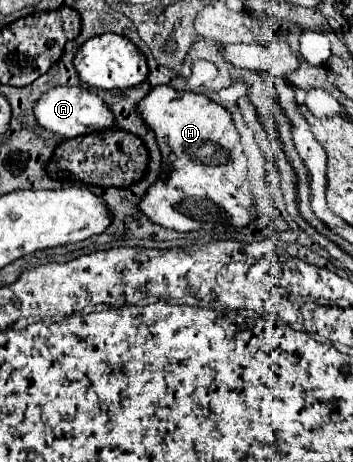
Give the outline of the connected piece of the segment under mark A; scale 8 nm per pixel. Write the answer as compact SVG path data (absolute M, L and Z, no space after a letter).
M54 86L50 88L34 106L36 120L42 128L60 134L62 138L76 138L98 130L108 130L114 126L114 114L110 106L94 92L82 86Z

